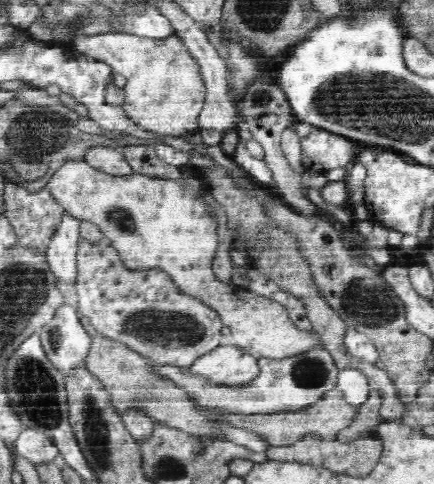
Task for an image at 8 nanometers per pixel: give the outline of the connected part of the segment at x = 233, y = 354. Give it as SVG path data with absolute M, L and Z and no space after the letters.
M218 345L199 356L189 367L220 386L242 388L258 376L258 359L236 345Z

